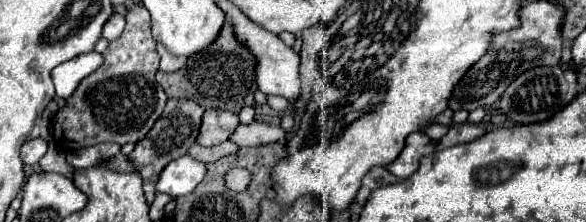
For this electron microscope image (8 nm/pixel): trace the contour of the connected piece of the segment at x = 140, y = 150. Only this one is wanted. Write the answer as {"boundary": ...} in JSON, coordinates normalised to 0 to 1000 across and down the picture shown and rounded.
{"boundary":[[[288,446],[278,518],[268,536],[261,581],[224,680],[220,725],[230,743],[230,770],[244,806],[244,860],[247,860],[251,923],[258,923],[265,905],[265,833],[268,833],[271,779],[285,752],[285,734],[292,734],[295,716],[302,716],[309,698],[316,698],[323,680],[323,662],[336,635],[336,599],[340,599],[346,509],[350,509],[350,491],[340,464],[319,455],[319,446],[309,446],[309,455],[305,446]]]}

